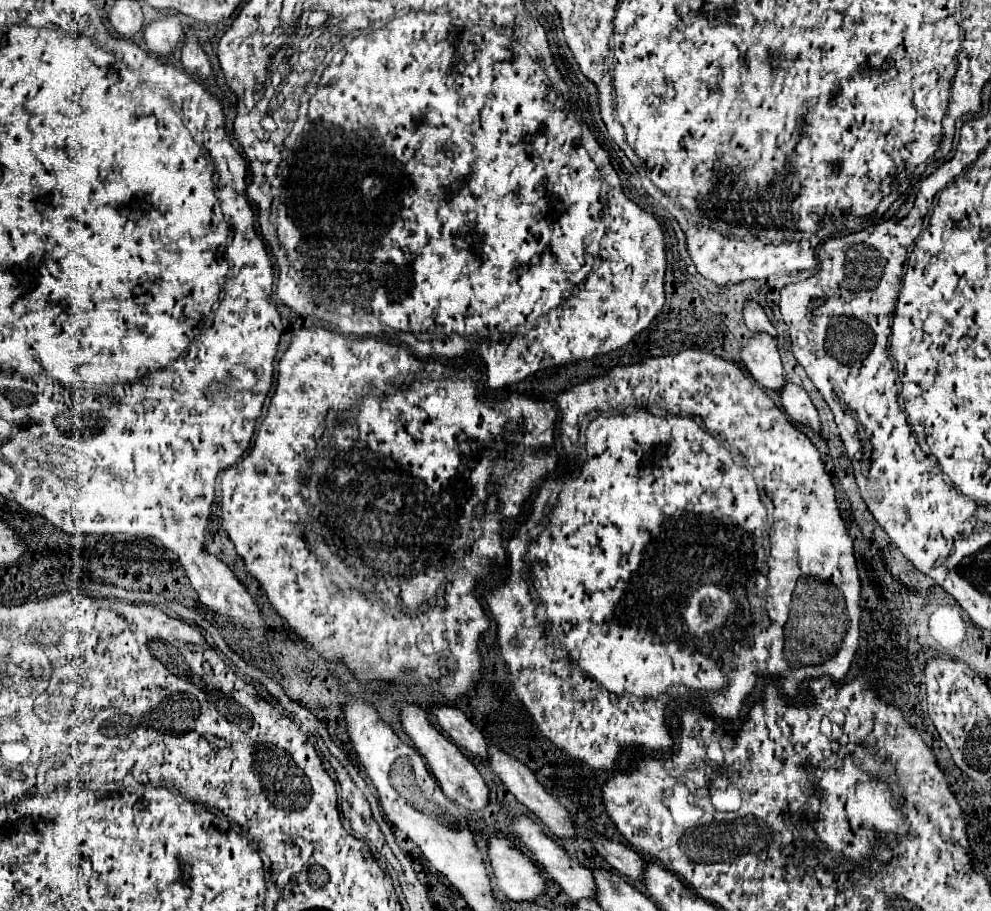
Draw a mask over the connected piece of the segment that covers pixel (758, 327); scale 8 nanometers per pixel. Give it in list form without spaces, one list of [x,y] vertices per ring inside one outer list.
[[[748,299],[748,301],[744,303],[744,323],[748,325],[750,331],[766,331],[766,333],[770,333],[772,337],[776,337],[776,329],[774,329],[774,325],[768,321],[764,309],[760,307],[760,303],[756,303],[756,301],[752,301],[752,299]]]

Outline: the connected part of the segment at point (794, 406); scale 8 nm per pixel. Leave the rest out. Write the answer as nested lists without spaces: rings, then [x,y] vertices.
[[[786,381],[786,385],[784,385],[782,391],[780,391],[780,401],[782,401],[782,407],[786,409],[786,413],[788,413],[794,421],[812,427],[814,431],[820,431],[818,411],[816,411],[816,407],[812,405],[808,393],[806,393],[800,385],[794,385],[794,383]]]

